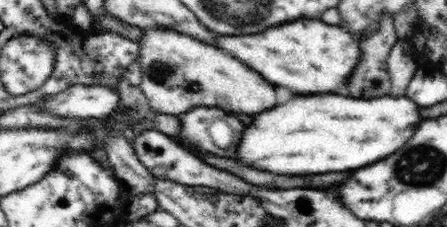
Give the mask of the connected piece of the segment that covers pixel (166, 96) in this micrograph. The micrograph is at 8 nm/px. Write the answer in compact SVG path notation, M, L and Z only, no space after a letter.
M143 30L137 44L137 60L143 72L139 88L153 112L177 115L179 111L187 111L187 107L205 103L235 113L257 115L277 105L277 91L269 81L217 47L173 30Z

